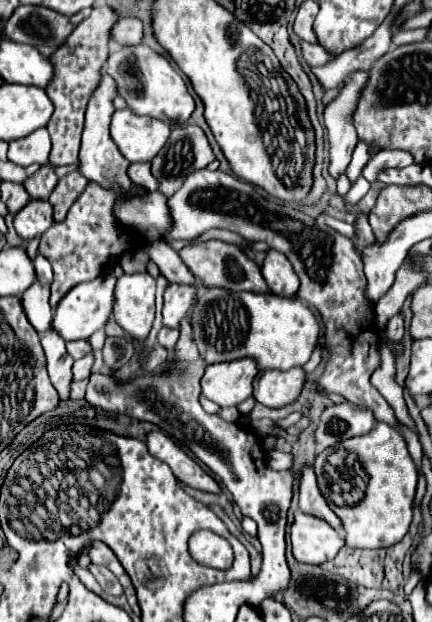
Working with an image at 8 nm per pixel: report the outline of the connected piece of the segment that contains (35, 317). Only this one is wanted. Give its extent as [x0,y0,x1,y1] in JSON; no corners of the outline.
[21,254,51,334]

